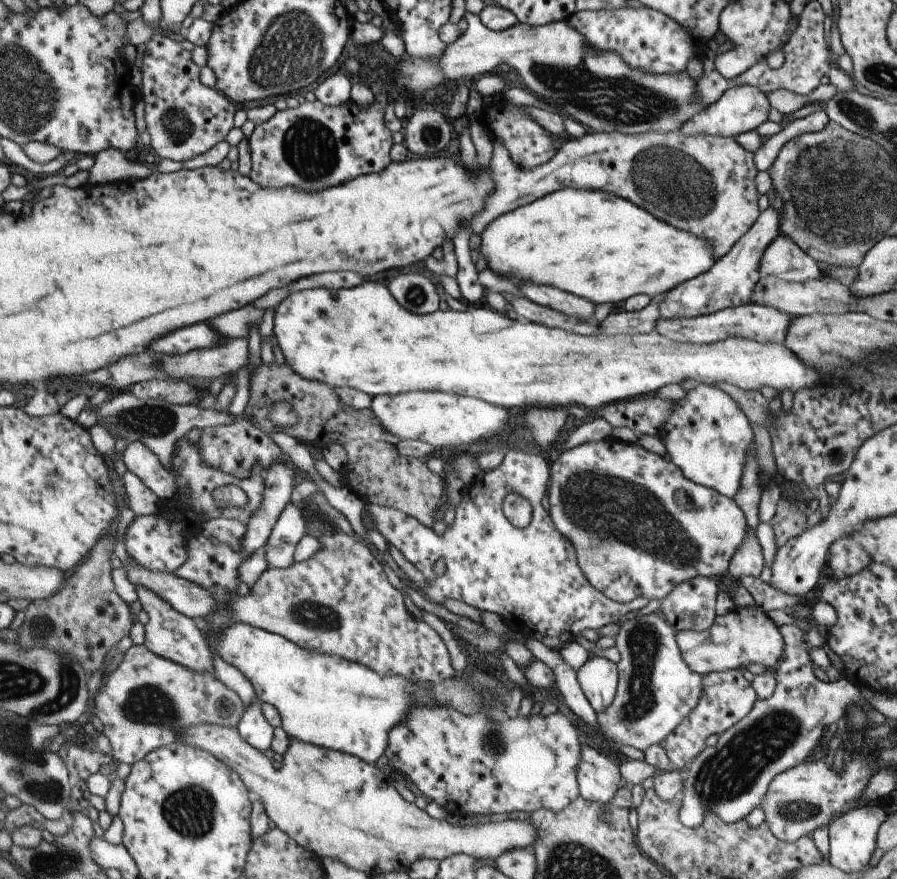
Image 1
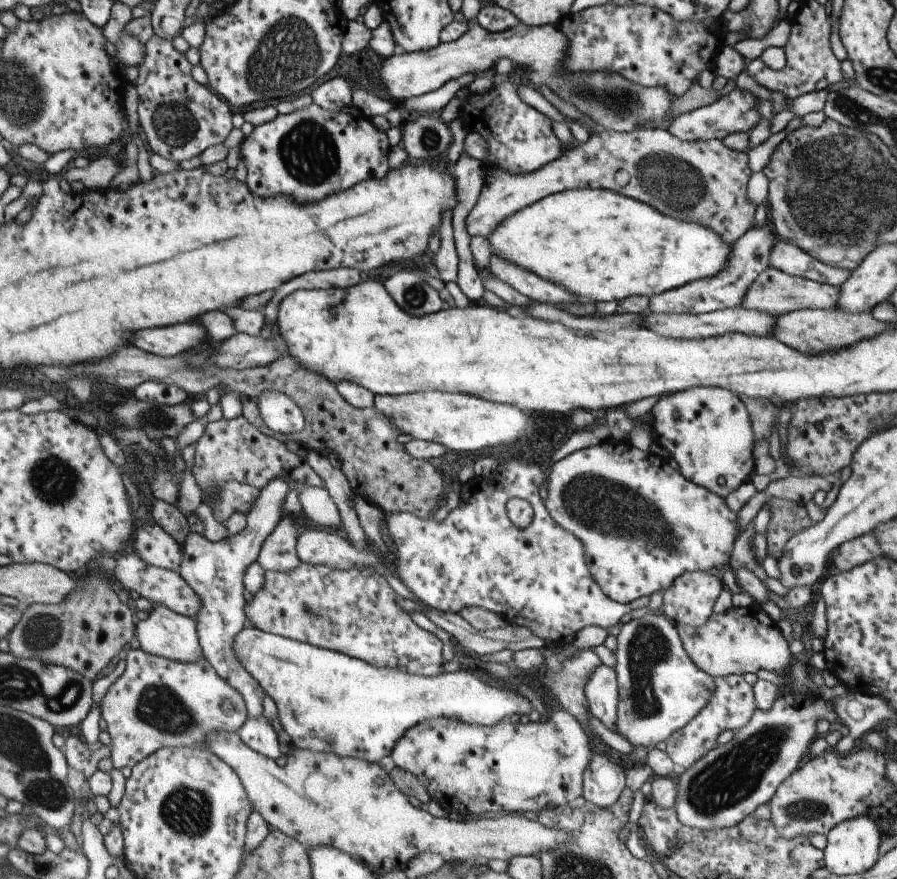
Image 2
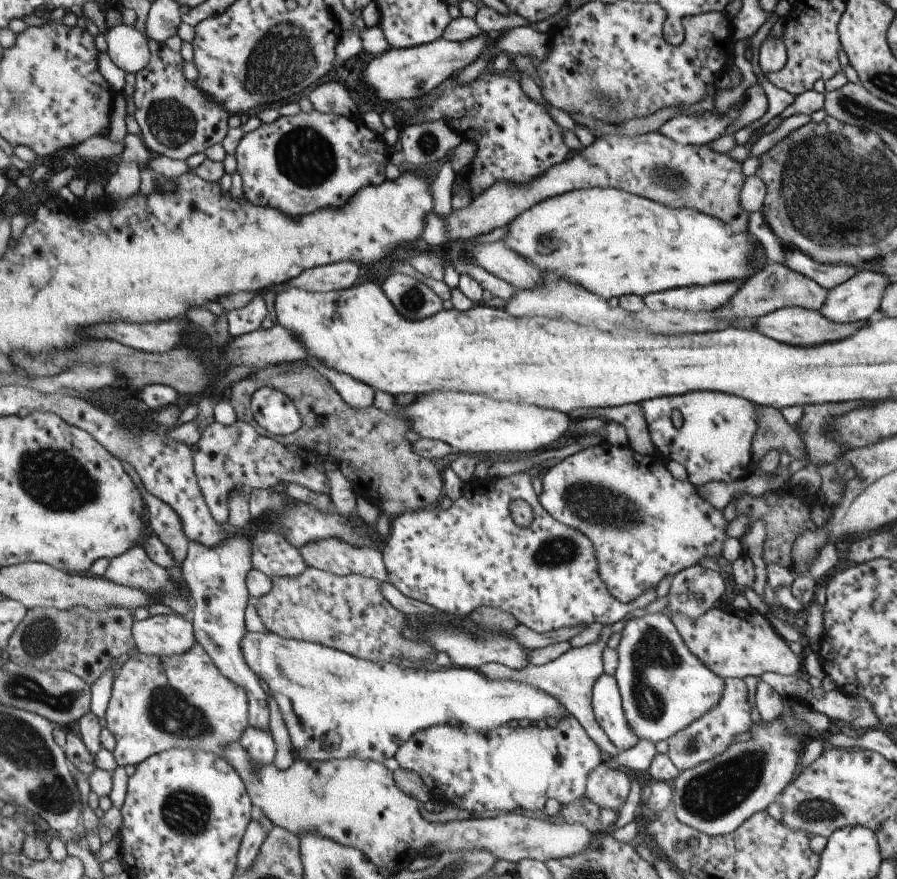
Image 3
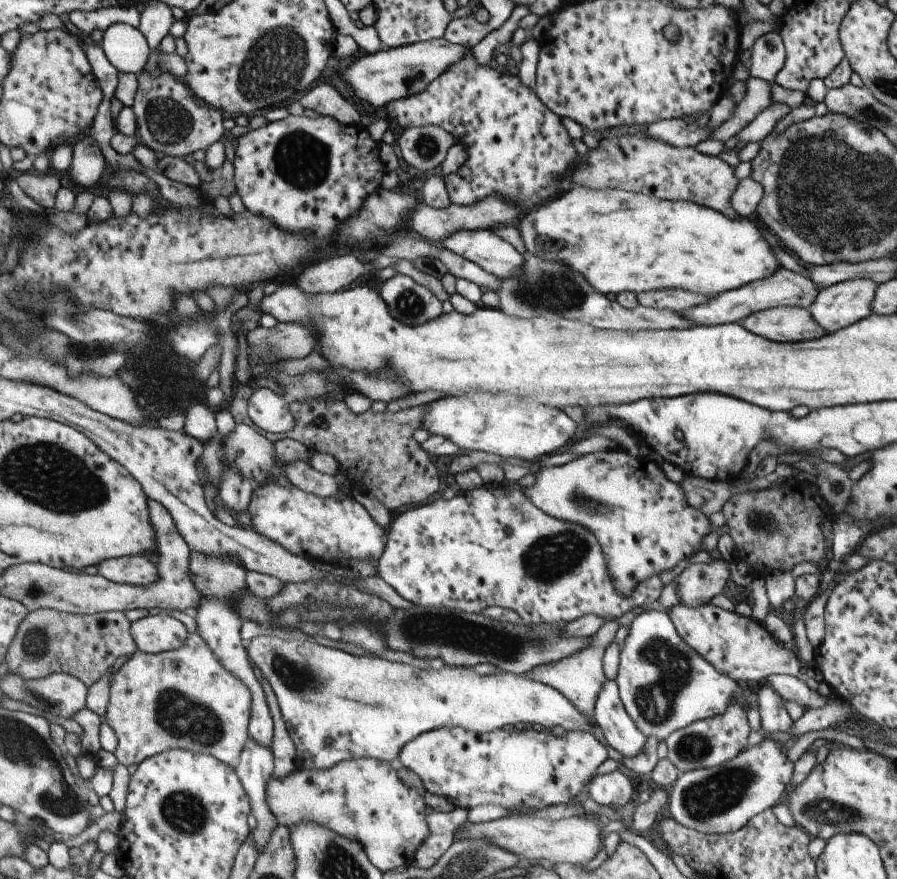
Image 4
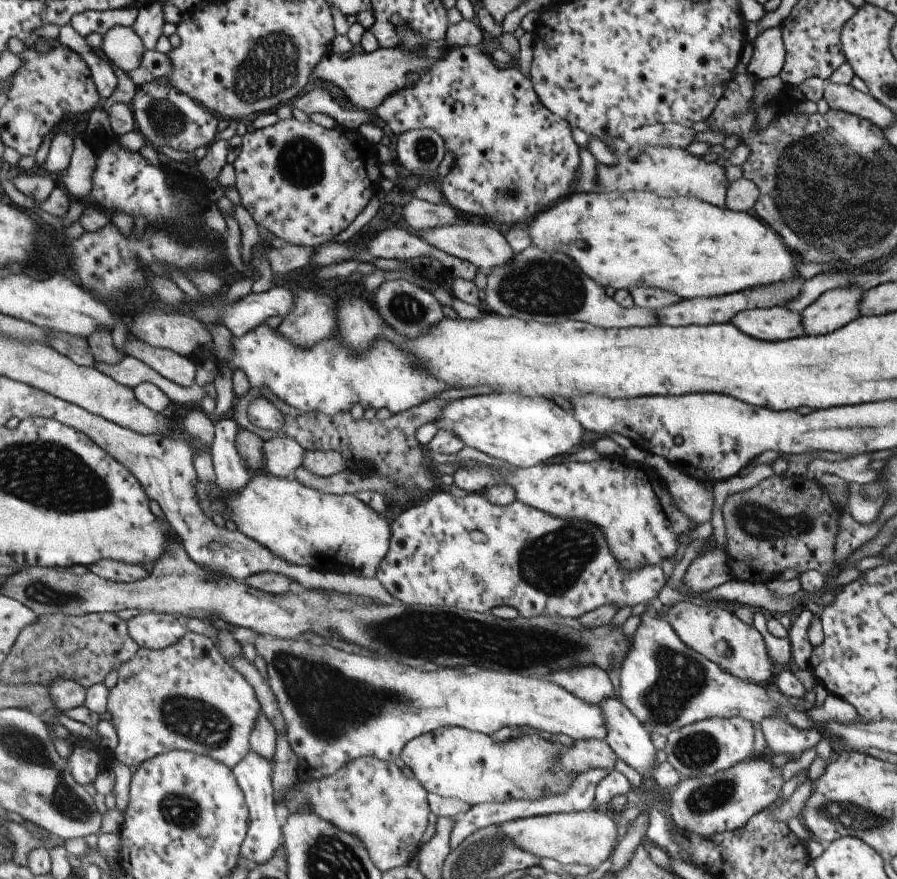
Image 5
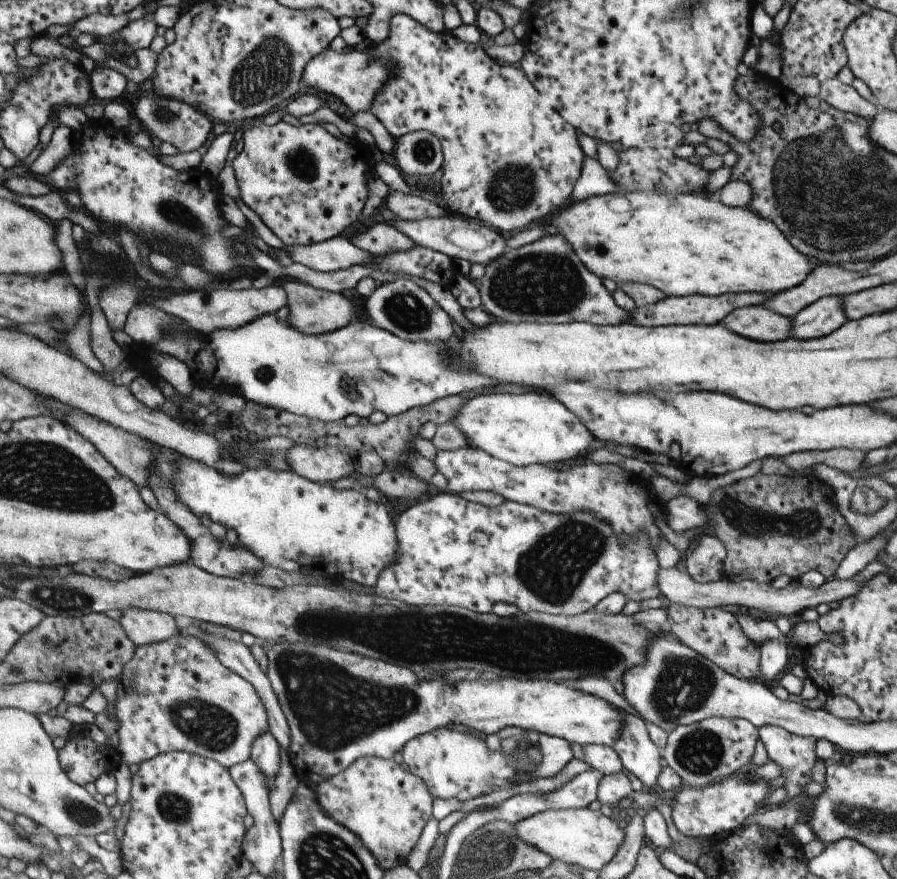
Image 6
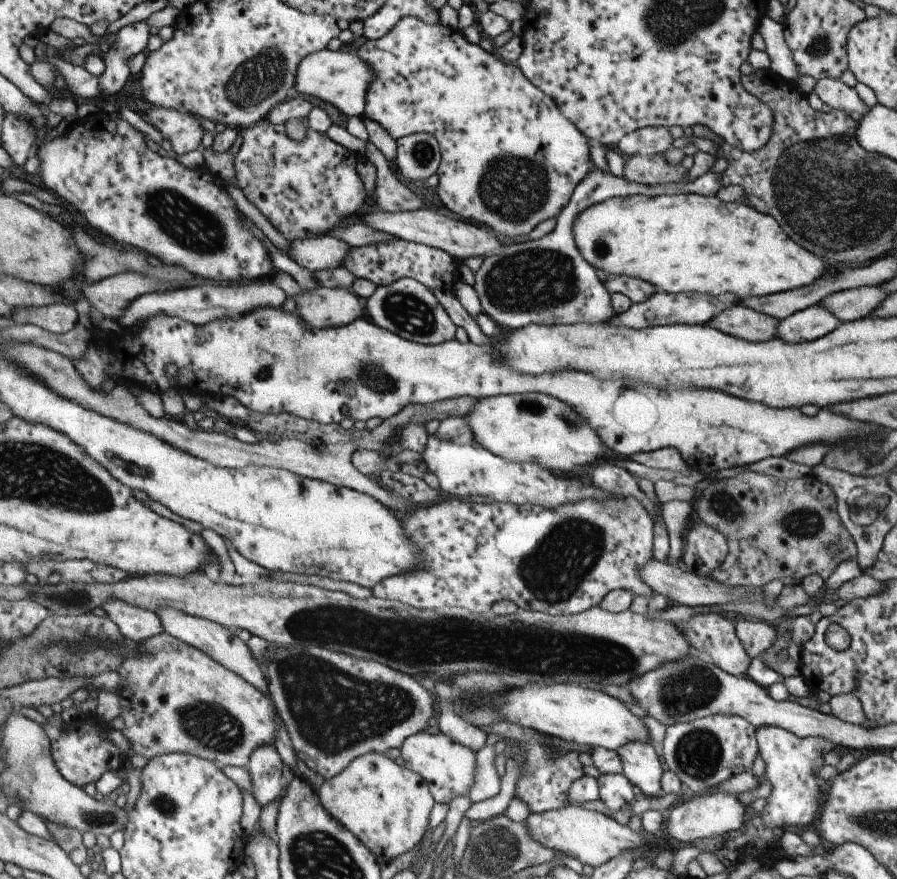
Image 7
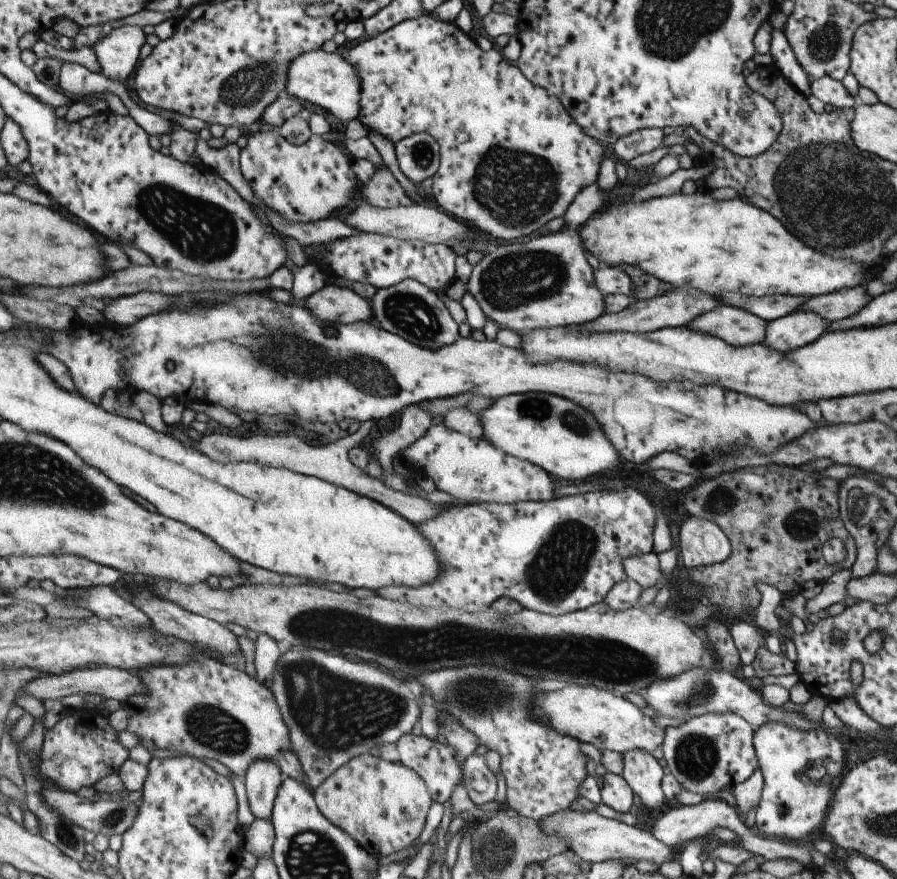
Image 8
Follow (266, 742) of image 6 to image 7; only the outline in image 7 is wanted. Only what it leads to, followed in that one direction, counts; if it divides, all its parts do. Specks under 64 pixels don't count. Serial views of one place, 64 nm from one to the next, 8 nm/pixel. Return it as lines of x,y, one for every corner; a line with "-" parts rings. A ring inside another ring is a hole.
275,745
257,746
247,764
253,790
250,792
261,807
280,797
285,790
284,764

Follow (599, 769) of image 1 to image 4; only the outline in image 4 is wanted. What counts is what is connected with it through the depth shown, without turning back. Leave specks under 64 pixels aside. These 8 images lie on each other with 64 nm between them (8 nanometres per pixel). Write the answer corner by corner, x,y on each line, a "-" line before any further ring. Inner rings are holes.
619,770
594,776
588,792
596,804
611,808
621,808
637,795
632,780

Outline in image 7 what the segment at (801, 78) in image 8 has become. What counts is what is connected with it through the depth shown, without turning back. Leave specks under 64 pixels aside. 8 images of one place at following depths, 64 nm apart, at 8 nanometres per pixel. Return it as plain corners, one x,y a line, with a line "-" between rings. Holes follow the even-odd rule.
766,16
757,24
757,32
764,38
765,51
771,60
770,70
784,80
796,80
799,72
784,38
783,25

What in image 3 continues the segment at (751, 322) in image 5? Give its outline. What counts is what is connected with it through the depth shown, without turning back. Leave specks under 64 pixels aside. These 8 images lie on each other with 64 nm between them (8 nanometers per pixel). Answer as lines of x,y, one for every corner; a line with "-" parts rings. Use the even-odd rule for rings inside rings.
803,307
780,308
756,317
756,320
754,320
754,331
791,346
816,346
816,344
824,344
824,342
836,342
840,338
852,336
852,332
856,332
860,326
864,326
864,320
850,322
850,324
838,324
838,322
822,316
818,310

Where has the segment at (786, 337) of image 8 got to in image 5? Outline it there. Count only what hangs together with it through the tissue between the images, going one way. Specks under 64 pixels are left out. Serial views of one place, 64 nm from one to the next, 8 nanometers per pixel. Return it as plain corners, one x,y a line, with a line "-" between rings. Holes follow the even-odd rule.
856,285
824,291
800,313
808,336
834,332
860,317
859,306
865,292

